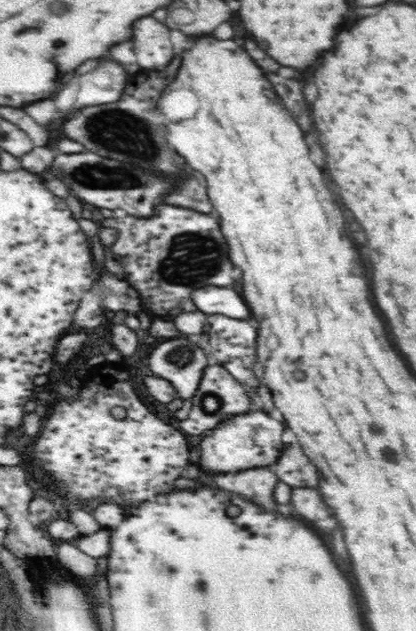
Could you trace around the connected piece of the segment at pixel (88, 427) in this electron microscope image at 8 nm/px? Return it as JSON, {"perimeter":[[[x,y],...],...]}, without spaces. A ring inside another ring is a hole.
{"perimeter":[[[113,365],[91,371],[81,401],[55,405],[37,441],[37,459],[41,459],[43,469],[55,473],[69,489],[69,517],[83,535],[97,533],[101,525],[79,509],[79,501],[107,497],[121,505],[143,503],[143,499],[171,491],[175,479],[190,465],[189,445],[183,432],[149,413],[135,397],[129,377],[123,375],[121,379]],[[117,407],[125,411],[123,417],[117,415]]]}

